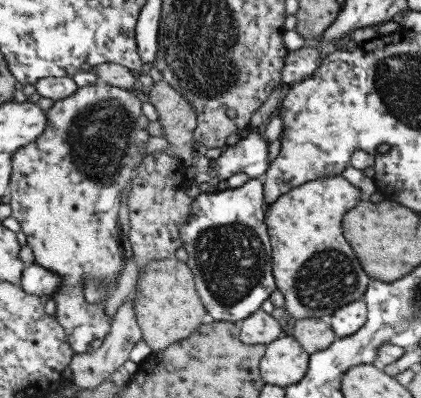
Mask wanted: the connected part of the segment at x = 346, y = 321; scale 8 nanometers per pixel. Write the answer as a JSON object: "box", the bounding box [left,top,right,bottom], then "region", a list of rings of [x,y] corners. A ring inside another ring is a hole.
{"box":[327,300,367,338],"region":[[[356,300],[338,309],[327,322],[338,338],[355,334],[367,323],[367,306],[364,300]]]}

